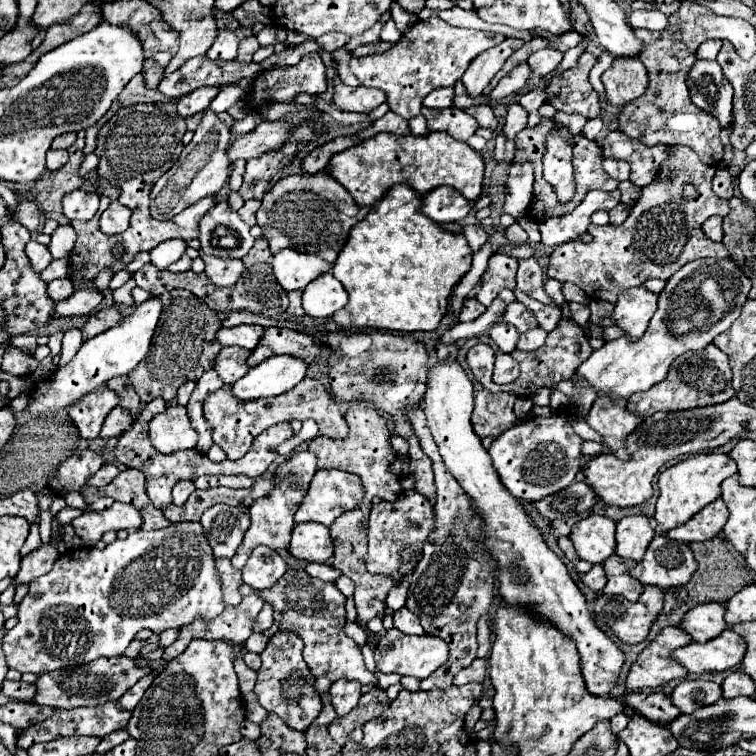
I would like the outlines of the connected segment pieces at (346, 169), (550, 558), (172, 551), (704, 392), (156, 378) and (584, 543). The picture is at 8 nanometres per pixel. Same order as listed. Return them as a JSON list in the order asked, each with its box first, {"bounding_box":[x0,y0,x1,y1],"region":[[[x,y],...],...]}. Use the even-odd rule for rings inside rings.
[{"bounding_box":[326,132,484,206],"region":[[[430,132],[426,136],[376,134],[354,148],[334,154],[326,170],[352,194],[358,206],[372,206],[394,184],[406,184],[418,194],[426,194],[436,186],[452,186],[472,202],[480,196],[484,178],[482,156],[446,132]]]},{"bounding_box":[424,360,624,696],"region":[[[456,360],[436,364],[428,374],[424,412],[448,472],[458,480],[464,492],[472,498],[474,508],[478,508],[478,514],[482,514],[484,518],[484,532],[488,536],[486,546],[498,562],[498,594],[508,604],[532,606],[542,616],[550,618],[552,624],[558,626],[566,636],[570,636],[576,642],[578,652],[586,654],[582,656],[582,674],[586,680],[586,690],[592,696],[608,696],[608,692],[618,680],[618,672],[624,664],[624,654],[594,624],[586,606],[586,598],[570,578],[564,562],[546,546],[540,530],[532,526],[522,504],[514,496],[510,496],[510,492],[506,492],[492,466],[488,450],[482,446],[480,438],[472,430],[472,408],[472,382],[460,368],[460,364]]]},{"bounding_box":[4,522,224,674],"region":[[[198,522],[170,524],[162,530],[130,532],[126,540],[116,538],[104,550],[76,548],[64,552],[54,568],[30,582],[30,590],[18,606],[18,624],[4,636],[4,656],[18,672],[44,674],[60,668],[88,664],[100,656],[122,656],[138,630],[148,628],[160,634],[166,628],[180,628],[196,616],[206,620],[224,610],[220,580],[214,570],[214,556]]]},{"bounding_box":[626,344,736,418],"region":[[[708,344],[704,348],[704,354],[696,362],[692,362],[690,358],[686,360],[682,356],[678,360],[674,360],[668,376],[654,388],[630,396],[626,408],[630,412],[634,412],[636,416],[646,418],[660,410],[670,412],[670,410],[688,410],[688,408],[698,408],[698,406],[720,404],[720,402],[730,400],[736,394],[730,380],[732,380],[732,370],[730,370],[728,358],[714,344]]]},{"bounding_box":[128,290,222,402],"region":[[[170,290],[160,294],[158,300],[162,300],[162,316],[158,320],[150,352],[138,364],[138,368],[128,374],[142,402],[150,402],[158,396],[166,402],[172,402],[184,382],[196,382],[202,372],[208,372],[214,366],[214,358],[222,348],[216,340],[216,330],[222,326],[218,314],[210,310],[202,300],[198,300],[192,292]]]},{"bounding_box":[570,516,616,564],"region":[[[588,516],[572,526],[570,540],[578,556],[590,564],[604,562],[616,546],[614,520],[604,516]]]}]

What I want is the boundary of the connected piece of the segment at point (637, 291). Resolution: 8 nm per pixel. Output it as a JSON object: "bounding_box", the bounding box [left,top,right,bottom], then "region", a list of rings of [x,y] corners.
{"bounding_box":[610,288,658,340],"region":[[[630,288],[618,296],[610,318],[614,320],[614,326],[624,330],[624,338],[638,340],[646,332],[648,322],[656,312],[656,302],[658,296],[646,288]]]}

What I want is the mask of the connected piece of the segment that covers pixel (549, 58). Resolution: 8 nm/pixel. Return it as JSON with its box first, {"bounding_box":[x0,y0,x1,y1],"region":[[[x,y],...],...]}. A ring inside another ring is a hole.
{"bounding_box":[528,48,562,76],"region":[[[544,48],[544,50],[538,50],[534,52],[530,58],[528,58],[528,66],[534,74],[538,76],[546,76],[550,74],[552,70],[556,70],[562,62],[562,52],[560,50],[554,50],[554,48]]]}

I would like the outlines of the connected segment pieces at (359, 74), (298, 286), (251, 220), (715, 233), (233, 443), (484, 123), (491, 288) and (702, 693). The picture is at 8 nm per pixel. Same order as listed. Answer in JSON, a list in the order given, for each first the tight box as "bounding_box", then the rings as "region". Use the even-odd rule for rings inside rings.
[{"bounding_box":[350,16,506,120],"region":[[[430,16],[428,20],[418,20],[410,28],[410,32],[404,34],[390,50],[364,58],[352,58],[350,68],[362,86],[370,86],[386,92],[390,110],[410,120],[420,114],[424,96],[428,96],[436,88],[454,86],[464,74],[464,70],[468,68],[468,64],[480,52],[494,48],[504,38],[506,38],[504,34],[454,28],[444,20],[440,20],[438,16]]]},{"bounding_box":[272,248,332,290],"region":[[[284,248],[272,254],[272,272],[284,290],[304,290],[310,280],[330,268],[332,264],[326,264],[322,258],[302,254],[294,248]]]},{"bounding_box":[238,200,260,226],"region":[[[248,200],[244,202],[244,206],[238,210],[240,218],[248,224],[248,226],[256,226],[256,212],[260,208],[260,202],[258,200]]]},{"bounding_box":[702,216,722,242],"region":[[[718,216],[708,218],[708,220],[702,224],[702,232],[704,232],[710,240],[720,242],[720,240],[722,240],[722,218],[718,218]]]},{"bounding_box":[204,378,348,460],"region":[[[306,378],[300,384],[296,384],[296,388],[280,394],[280,396],[272,396],[272,398],[258,398],[258,400],[248,400],[248,402],[240,402],[236,400],[230,392],[228,386],[220,388],[218,392],[214,392],[212,396],[206,398],[204,402],[204,416],[212,426],[212,440],[214,444],[218,444],[228,460],[238,460],[242,458],[252,440],[264,432],[266,428],[278,424],[278,422],[290,422],[290,420],[306,420],[312,418],[318,422],[320,426],[320,434],[328,436],[328,438],[344,438],[348,432],[348,424],[344,420],[344,416],[340,414],[336,402],[332,400],[330,392],[324,388],[324,384],[320,380],[314,378]]]},{"bounding_box":[466,104,498,132],"region":[[[482,104],[482,106],[470,106],[466,112],[468,112],[470,116],[474,116],[474,118],[480,122],[482,128],[488,128],[488,130],[496,132],[498,120],[496,120],[496,116],[494,116],[494,112],[492,112],[490,106],[486,106],[486,104]]]},{"bounding_box":[476,254,518,306],"region":[[[492,254],[492,258],[488,260],[488,268],[480,278],[480,288],[476,290],[476,298],[484,306],[490,306],[502,288],[514,288],[516,268],[518,262],[514,258],[504,254]]]},{"bounding_box":[672,680,722,714],"region":[[[682,680],[674,692],[672,692],[672,702],[684,712],[690,714],[702,706],[714,704],[722,696],[722,688],[716,682],[706,682],[706,680]]]}]

